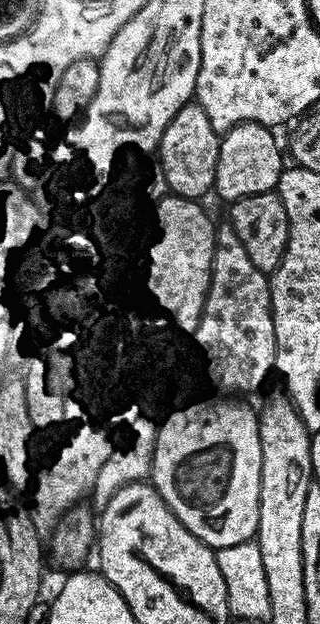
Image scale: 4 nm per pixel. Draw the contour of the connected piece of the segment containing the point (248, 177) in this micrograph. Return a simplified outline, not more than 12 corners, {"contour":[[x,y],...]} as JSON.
{"contour":[[272,127],[220,137],[213,190],[230,204],[278,187],[285,154]]}

